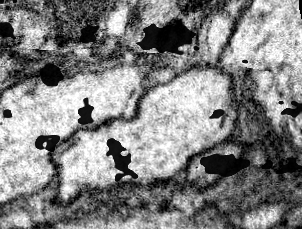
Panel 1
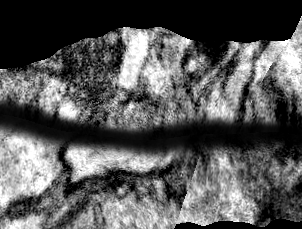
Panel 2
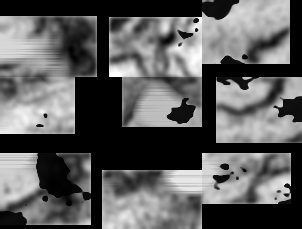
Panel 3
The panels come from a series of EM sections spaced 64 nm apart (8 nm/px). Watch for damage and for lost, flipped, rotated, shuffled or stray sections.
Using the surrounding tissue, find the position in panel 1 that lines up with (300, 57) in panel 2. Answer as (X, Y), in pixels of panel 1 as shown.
(264, 47)

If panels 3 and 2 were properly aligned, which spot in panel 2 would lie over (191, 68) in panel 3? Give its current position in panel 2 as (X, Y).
(295, 57)

